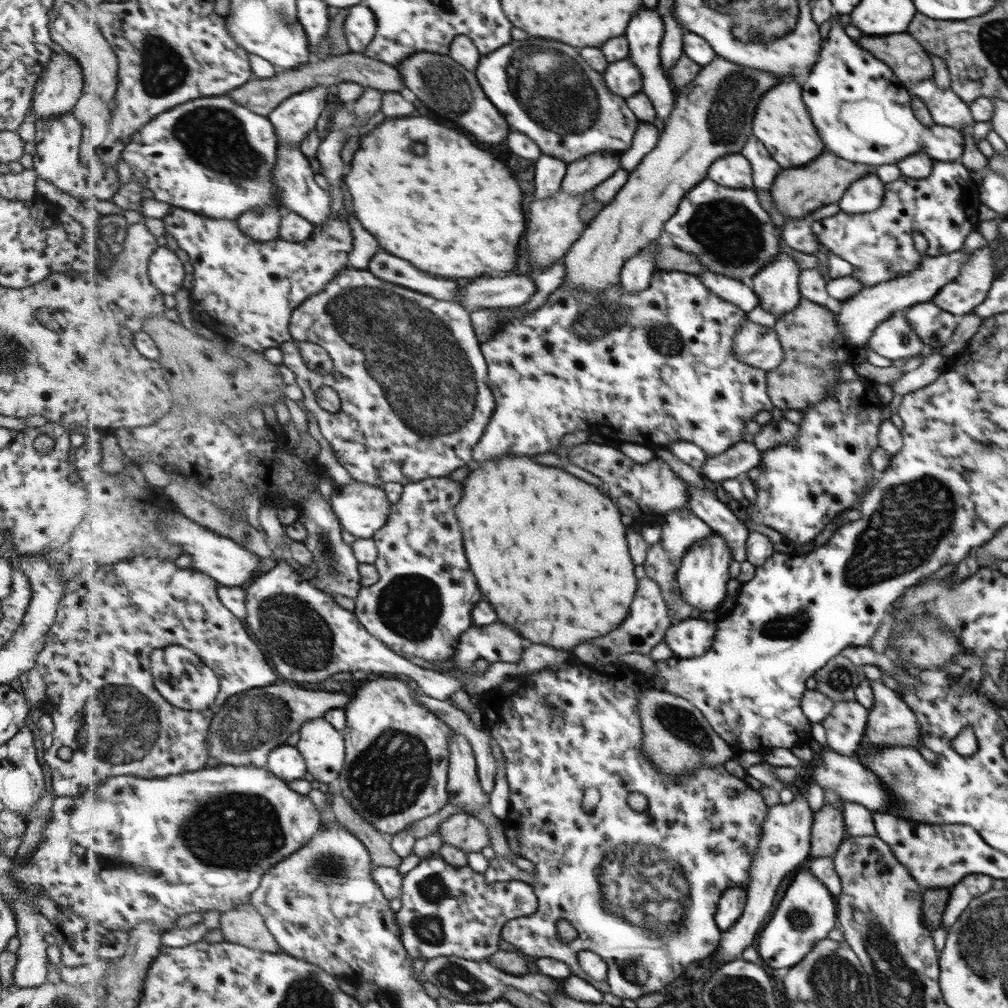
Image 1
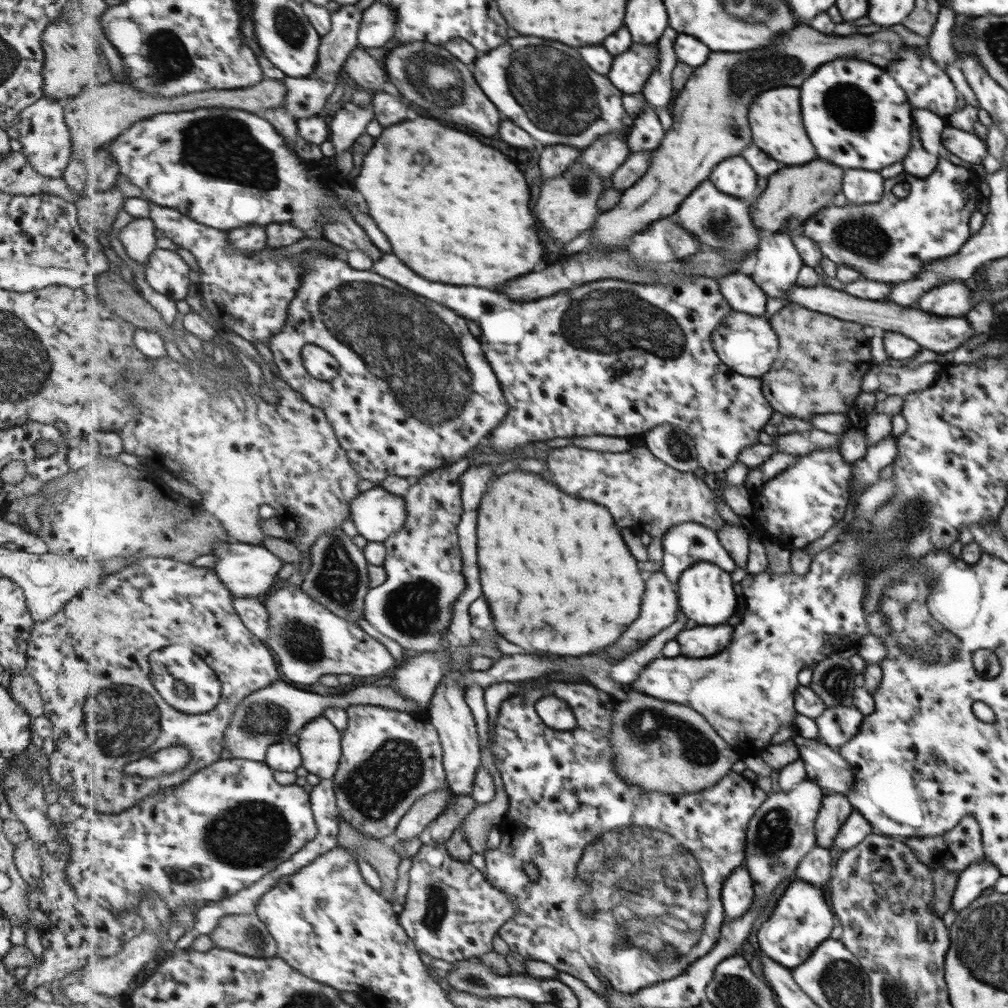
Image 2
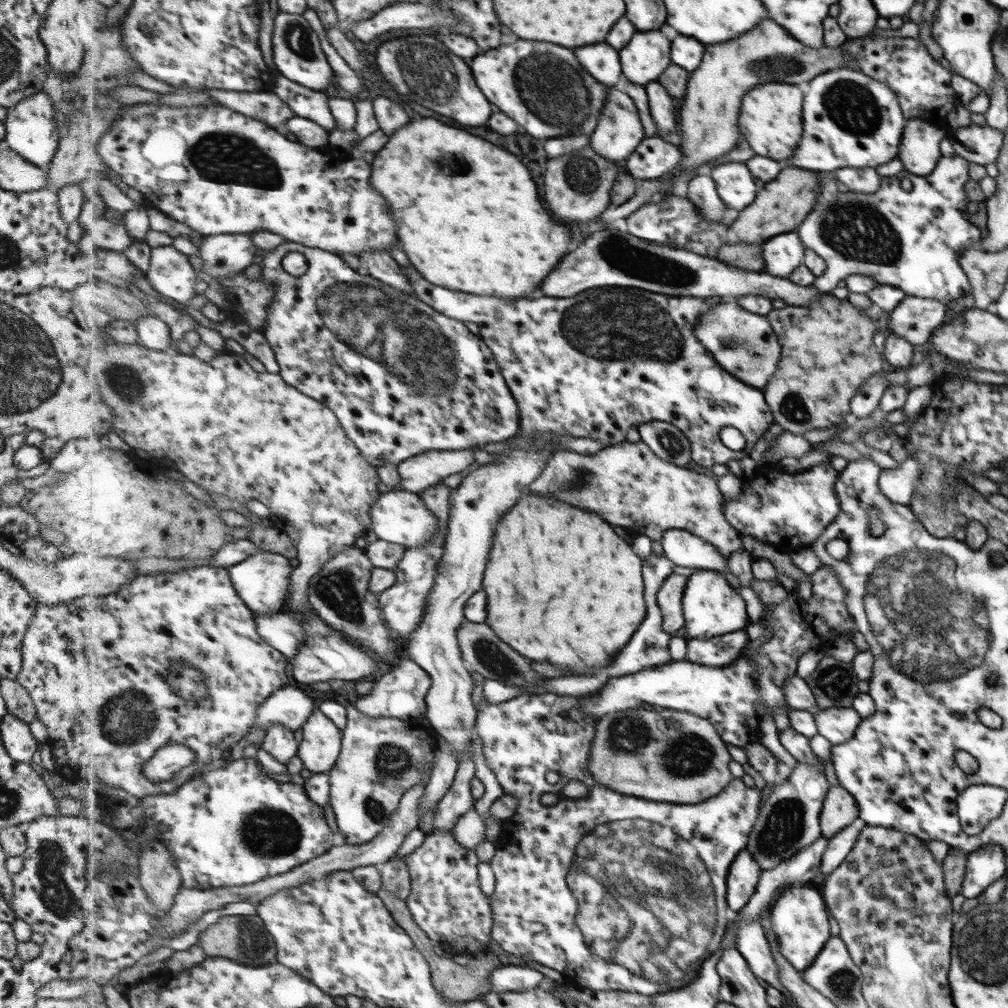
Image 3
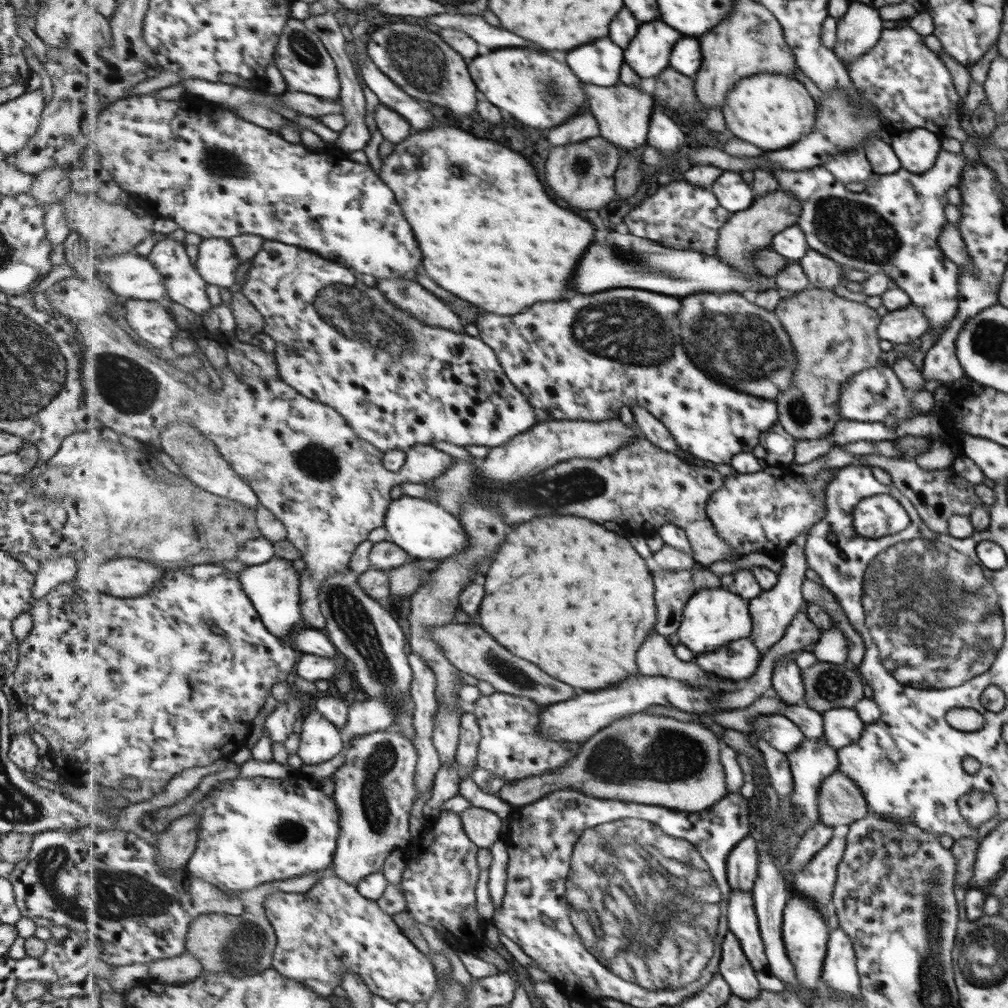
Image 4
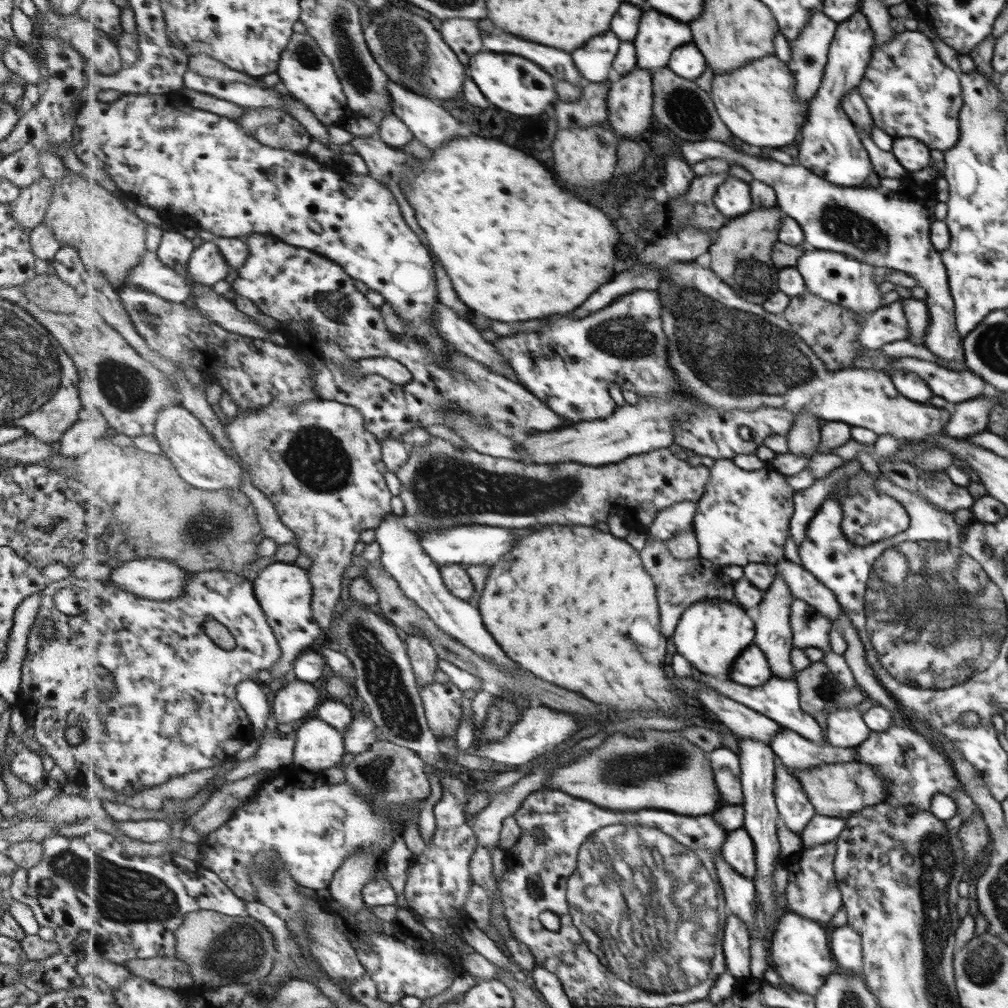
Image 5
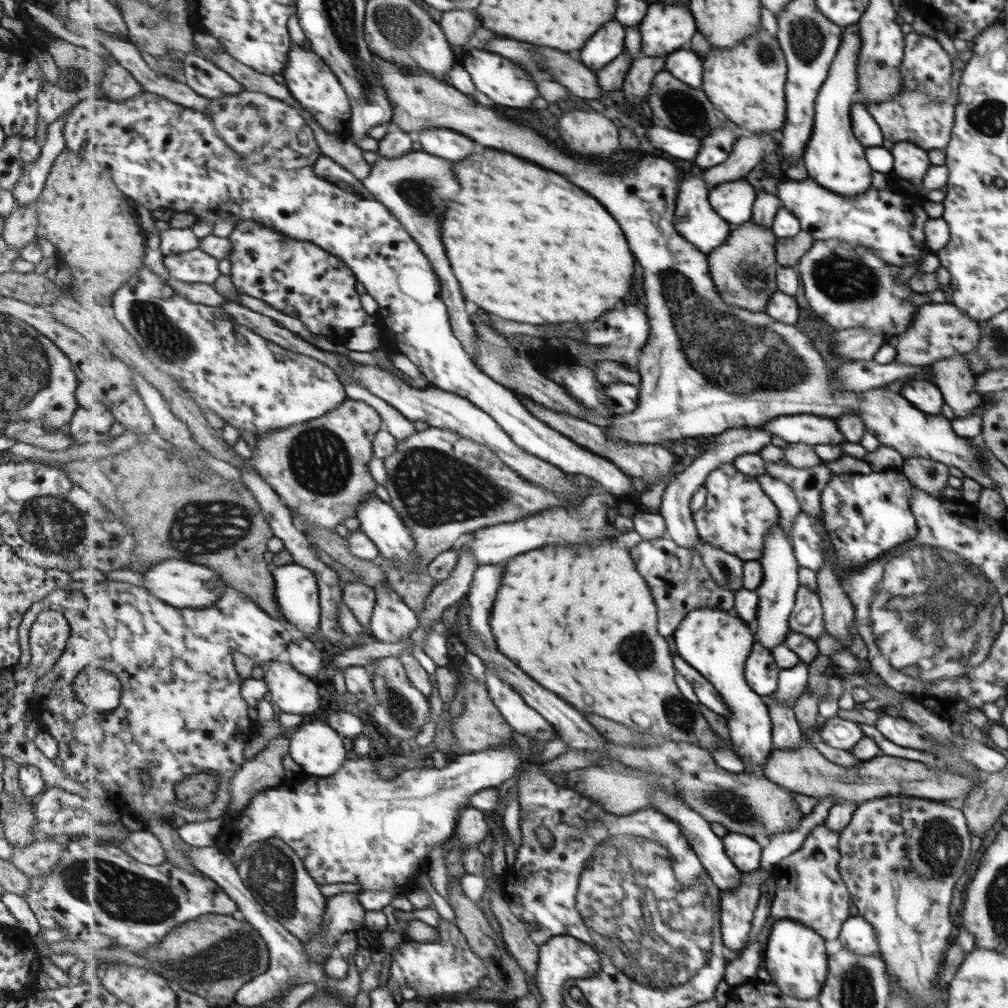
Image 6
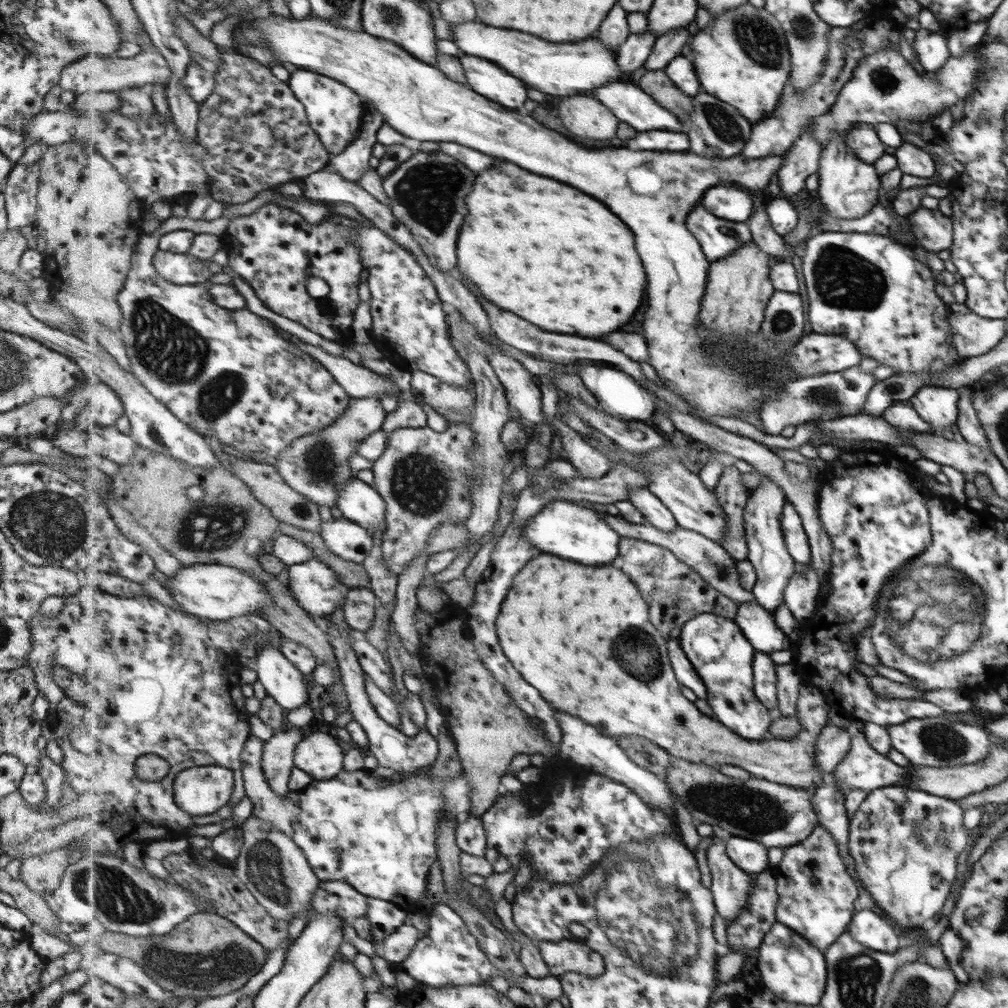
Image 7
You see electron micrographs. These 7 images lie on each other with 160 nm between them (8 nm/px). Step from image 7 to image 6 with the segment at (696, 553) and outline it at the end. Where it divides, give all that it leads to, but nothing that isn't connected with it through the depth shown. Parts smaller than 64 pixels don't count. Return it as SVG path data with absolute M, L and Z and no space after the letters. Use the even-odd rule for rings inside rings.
M699 538L695 548L702 555L702 561L714 575L715 582L723 588L737 591L744 587L744 564L738 556L729 554Z

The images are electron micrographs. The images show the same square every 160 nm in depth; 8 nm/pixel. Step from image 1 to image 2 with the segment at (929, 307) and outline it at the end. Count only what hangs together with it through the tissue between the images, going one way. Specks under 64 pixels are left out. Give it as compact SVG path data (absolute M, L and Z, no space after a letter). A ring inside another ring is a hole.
M821 283L812 287L793 285L786 292L785 302L794 302L799 306L810 308L811 311L818 311L820 314L827 314L843 321L855 322L861 326L877 326L883 331L907 335L907 338L914 339L919 346L932 350L937 355L959 348L963 341L972 337L972 333L975 335L970 323L964 317L931 315L930 312L913 309L911 306L902 307L887 301L863 300Z

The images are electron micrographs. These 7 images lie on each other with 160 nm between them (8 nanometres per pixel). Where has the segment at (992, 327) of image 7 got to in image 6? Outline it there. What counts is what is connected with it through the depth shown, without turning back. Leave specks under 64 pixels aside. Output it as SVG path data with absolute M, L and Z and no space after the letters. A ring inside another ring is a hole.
M925 303L917 306L913 321L905 332L900 334L893 344L895 348L894 361L905 366L930 365L942 358L949 358L954 354L968 354L979 342L980 329L978 322L961 314L953 303Z

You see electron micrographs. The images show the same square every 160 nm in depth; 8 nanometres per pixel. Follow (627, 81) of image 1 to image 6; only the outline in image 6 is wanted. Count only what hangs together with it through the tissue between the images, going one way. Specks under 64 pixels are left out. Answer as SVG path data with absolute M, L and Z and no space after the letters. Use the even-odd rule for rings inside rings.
M653 3L640 24L643 56L659 58L686 48L697 30L689 4Z

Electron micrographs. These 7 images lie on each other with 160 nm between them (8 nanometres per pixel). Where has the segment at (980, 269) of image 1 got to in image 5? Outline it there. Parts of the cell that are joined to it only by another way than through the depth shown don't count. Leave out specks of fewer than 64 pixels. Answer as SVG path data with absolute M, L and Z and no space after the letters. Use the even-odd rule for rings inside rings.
M900 299L880 307L871 313L861 325L859 343L867 350L877 350L887 342L907 340L909 338L909 322L905 312L901 310Z

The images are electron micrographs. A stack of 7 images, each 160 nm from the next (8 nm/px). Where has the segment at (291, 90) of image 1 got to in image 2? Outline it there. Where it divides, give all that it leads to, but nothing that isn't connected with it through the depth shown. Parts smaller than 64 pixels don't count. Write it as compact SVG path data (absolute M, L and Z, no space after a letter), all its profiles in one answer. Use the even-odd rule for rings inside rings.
M361 48L351 52L343 70L352 78L353 84L358 88L370 88L381 92L385 88L385 84L390 83L385 63L381 64L379 60L375 60ZM271 78L263 80L257 86L239 90L205 90L203 94L199 94L199 108L227 106L263 114L263 110L281 106L285 102L287 90L283 80L271 80Z

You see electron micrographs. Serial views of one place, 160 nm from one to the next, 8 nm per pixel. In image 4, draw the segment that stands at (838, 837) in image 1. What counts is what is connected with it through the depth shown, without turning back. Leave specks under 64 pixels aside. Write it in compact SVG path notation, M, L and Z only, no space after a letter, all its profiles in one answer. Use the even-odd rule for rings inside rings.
M835 769L820 782L817 810L818 818L825 826L848 826L868 813L867 804L855 786L839 769Z

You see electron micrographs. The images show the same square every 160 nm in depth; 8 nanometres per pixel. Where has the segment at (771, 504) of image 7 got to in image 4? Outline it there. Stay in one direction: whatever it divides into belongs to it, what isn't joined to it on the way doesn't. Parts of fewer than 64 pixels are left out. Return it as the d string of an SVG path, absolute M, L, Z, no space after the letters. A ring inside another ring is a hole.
M786 655L777 658L772 669L770 686L773 687L776 697L785 705L804 705L803 684L800 669L795 662Z

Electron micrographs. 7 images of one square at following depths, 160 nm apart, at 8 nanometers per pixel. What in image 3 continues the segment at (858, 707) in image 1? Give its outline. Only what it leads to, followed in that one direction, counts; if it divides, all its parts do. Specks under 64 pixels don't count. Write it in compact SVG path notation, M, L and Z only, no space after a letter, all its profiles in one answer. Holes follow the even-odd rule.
M824 708L813 716L817 734L832 745L838 745L854 738L861 716L853 708Z

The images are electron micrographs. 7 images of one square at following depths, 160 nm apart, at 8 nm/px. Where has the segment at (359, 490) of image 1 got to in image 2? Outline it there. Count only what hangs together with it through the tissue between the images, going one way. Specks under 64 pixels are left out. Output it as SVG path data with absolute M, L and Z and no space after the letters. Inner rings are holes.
M382 486L362 492L351 501L353 524L368 542L384 543L397 534L408 519L404 497Z

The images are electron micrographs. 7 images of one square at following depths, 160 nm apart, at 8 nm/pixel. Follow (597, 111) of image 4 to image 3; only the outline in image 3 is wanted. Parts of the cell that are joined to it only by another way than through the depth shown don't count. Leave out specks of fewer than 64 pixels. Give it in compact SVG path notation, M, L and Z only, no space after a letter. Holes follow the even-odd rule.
M622 86L610 87L609 103L603 110L602 118L598 122L595 132L590 136L590 145L601 156L614 160L623 165L625 160L635 152L635 149L646 138L644 122L640 117L640 110L636 102L626 93Z

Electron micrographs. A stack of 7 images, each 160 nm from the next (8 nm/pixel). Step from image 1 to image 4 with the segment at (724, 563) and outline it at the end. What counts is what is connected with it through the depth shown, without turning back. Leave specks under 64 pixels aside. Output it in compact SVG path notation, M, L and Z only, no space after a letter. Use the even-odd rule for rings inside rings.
M712 586L700 590L690 598L684 609L682 625L677 632L679 642L697 655L713 653L721 646L751 636L750 602L733 589Z

